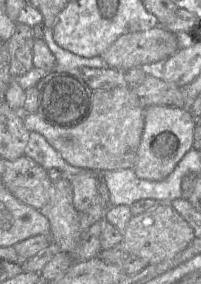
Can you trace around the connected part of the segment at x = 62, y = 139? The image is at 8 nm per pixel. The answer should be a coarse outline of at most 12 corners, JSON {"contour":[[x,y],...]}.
{"contour":[[132,87],[94,91],[74,126],[38,112],[25,128],[67,163],[133,169],[145,108]]}

